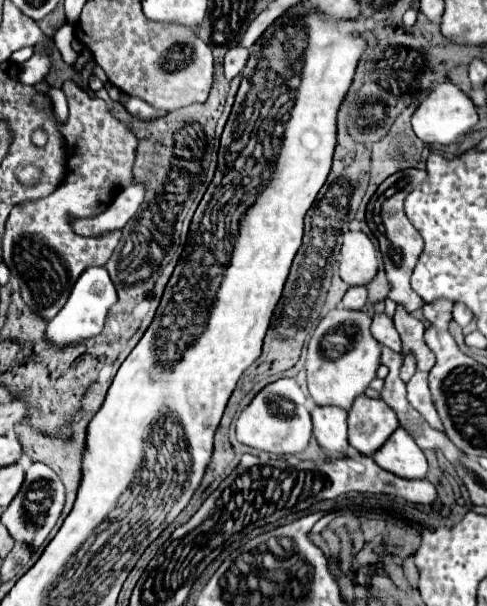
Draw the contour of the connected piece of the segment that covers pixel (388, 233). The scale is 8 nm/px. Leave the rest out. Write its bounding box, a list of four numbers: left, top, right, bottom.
[367,169,427,313]

